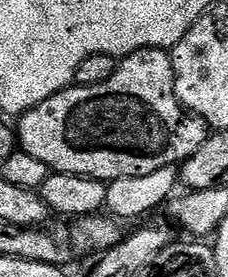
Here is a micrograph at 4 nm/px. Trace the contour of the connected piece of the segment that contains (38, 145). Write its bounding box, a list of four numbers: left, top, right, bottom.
[16,47,212,184]

